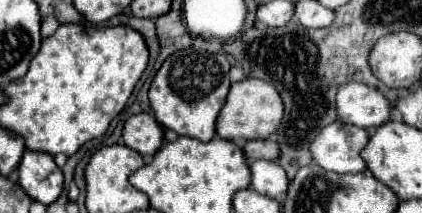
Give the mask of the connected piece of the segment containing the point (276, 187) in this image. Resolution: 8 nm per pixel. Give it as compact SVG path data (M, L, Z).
M255 161L251 163L251 187L267 197L281 197L285 195L287 187L289 187L289 179L285 169L281 169L281 165L273 163L273 161Z

